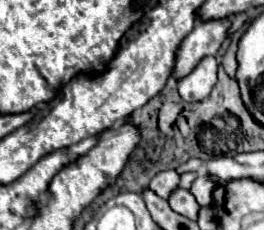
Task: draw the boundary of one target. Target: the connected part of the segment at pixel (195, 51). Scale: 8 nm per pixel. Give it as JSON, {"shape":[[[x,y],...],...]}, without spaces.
{"shape":[[[230,17],[212,19],[212,21],[198,19],[194,23],[192,33],[182,41],[182,45],[178,49],[174,75],[176,77],[184,77],[198,65],[198,61],[202,57],[216,55],[216,51],[226,41],[226,33],[228,33],[230,25],[232,25]]]}

